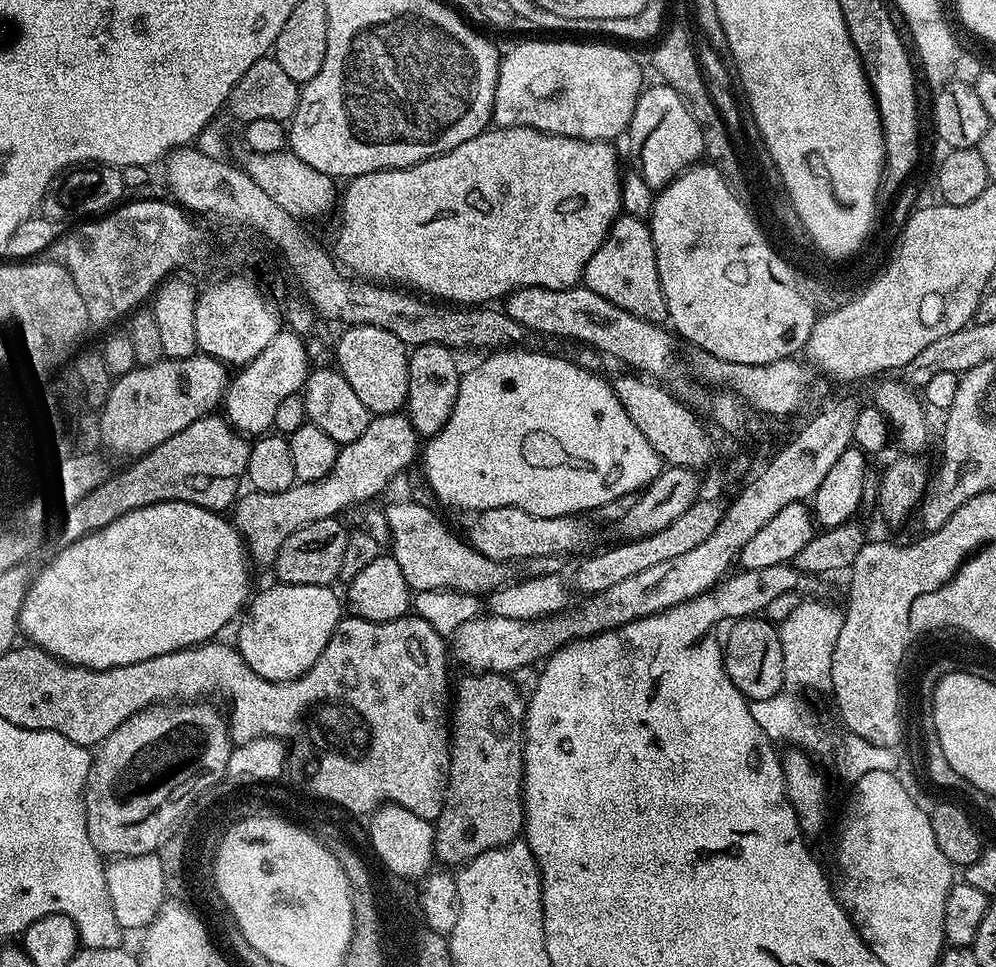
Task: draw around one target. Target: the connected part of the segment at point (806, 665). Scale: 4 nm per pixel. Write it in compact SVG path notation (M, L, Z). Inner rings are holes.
M805 599L790 618L779 621L778 631L782 642L784 659L784 682L794 691L803 688L820 688L829 683L830 662L834 658L834 645L838 642L838 633L842 631L844 613L839 607L831 608L820 600Z

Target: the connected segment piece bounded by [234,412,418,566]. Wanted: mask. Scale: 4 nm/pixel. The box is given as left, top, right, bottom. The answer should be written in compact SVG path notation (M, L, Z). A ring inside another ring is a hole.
M391 412L385 416L376 416L369 419L366 430L358 439L349 444L343 445L337 451L336 461L330 470L330 474L326 478L322 478L318 482L299 482L292 487L282 490L281 492L257 492L249 491L247 494L239 497L238 503L235 505L234 523L236 529L240 531L240 535L244 537L245 545L250 553L251 559L256 560L260 564L275 565L276 551L282 546L282 542L286 542L286 538L290 534L294 534L294 530L298 530L302 526L306 526L315 520L330 520L339 517L339 512L344 512L348 507L363 505L365 502L372 502L375 496L395 478L399 472L404 472L412 464L412 459L418 456L418 437L416 427L408 420L407 415L400 412Z

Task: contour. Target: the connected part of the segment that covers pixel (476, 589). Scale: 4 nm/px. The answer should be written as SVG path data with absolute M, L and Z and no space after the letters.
M400 500L383 509L389 523L390 554L402 570L413 593L451 590L465 594L487 594L503 584L529 576L555 576L561 570L561 557L530 558L505 562L478 554L471 544L452 536L447 526L424 504L416 500Z

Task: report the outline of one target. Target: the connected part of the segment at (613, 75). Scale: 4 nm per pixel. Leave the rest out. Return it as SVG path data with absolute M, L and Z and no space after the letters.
M572 38L552 39L556 40L528 40L503 53L492 124L497 128L533 128L579 140L612 142L615 136L623 137L642 91L635 58L616 42L575 44Z

